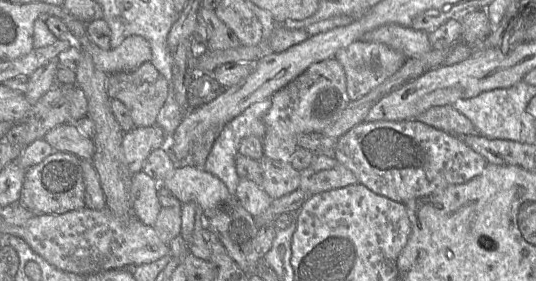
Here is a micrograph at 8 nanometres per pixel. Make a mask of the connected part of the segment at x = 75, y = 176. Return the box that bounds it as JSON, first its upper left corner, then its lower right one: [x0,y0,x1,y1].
[18,151,85,215]

